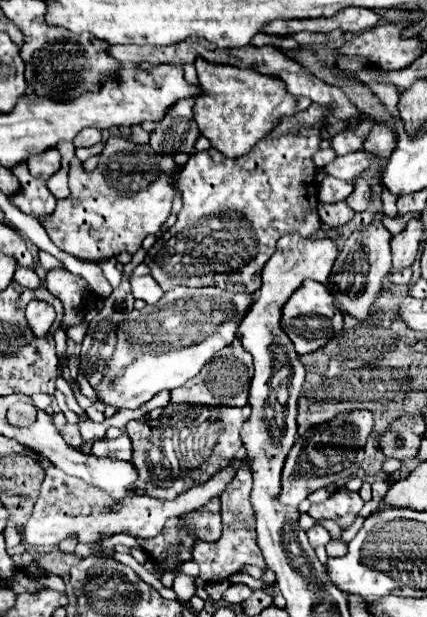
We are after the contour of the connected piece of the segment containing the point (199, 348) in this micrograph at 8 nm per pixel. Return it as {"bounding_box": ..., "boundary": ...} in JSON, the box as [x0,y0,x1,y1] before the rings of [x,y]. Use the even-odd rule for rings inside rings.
{"bounding_box":[96,286,254,408],"boundary":[[[180,286],[166,292],[158,304],[130,312],[128,318],[118,324],[116,352],[106,364],[104,378],[96,390],[98,398],[118,408],[138,408],[160,390],[184,386],[216,352],[232,344],[238,334],[238,324],[252,304],[254,294],[238,294],[216,286]],[[130,364],[136,364],[136,370],[132,370]]]}

